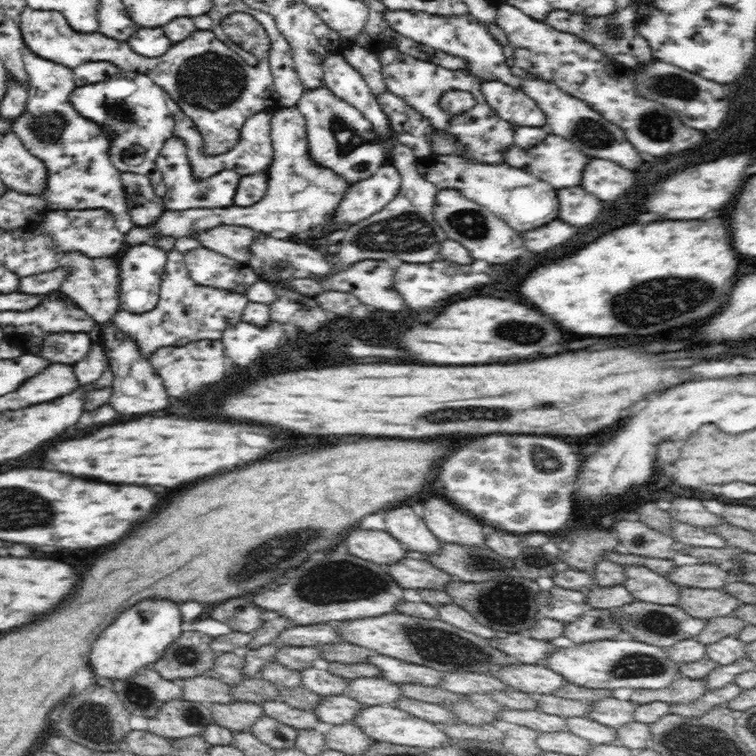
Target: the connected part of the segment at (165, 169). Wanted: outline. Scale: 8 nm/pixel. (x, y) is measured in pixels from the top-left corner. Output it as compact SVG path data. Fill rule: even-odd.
M170 138L164 144L160 156L156 159L156 166L162 172L162 179L164 179L164 185L166 185L166 194L162 198L167 210L182 211L190 208L210 209L232 206L241 174L236 174L234 170L222 170L222 172L218 172L210 178L198 179L194 177L192 166L188 164L186 148L182 138ZM180 150L184 154L180 154Z

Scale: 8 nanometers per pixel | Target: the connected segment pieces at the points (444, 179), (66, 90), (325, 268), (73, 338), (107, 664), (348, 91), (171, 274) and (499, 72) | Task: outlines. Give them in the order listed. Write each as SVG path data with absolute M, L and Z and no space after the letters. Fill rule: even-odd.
M428 156L416 158L416 168L424 178L438 186L438 190L458 190L468 200L474 200L501 218L510 228L518 232L530 232L558 218L558 195L556 190L520 168L512 166L480 166L460 156Z
M26 46L23 48L23 61L30 78L30 87L27 90L29 104L22 116L14 120L6 120L6 122L12 125L12 131L20 138L28 151L40 158L47 168L45 182L47 187L43 190L42 197L48 201L48 210L104 209L115 218L116 228L126 234L135 227L135 224L132 223L132 218L128 213L120 172L112 166L111 159L108 158L110 135L104 132L104 129L96 122L80 116L70 105L70 93L76 88L75 81L72 80L72 70L46 58L38 57Z
M258 232L258 238L254 238L250 246L250 260L247 265L254 270L260 281L271 281L273 283L293 278L308 278L310 275L324 276L332 270L336 258L330 258L322 254L320 250L302 243L289 240L272 238L268 234Z
M54 332L42 342L44 348L38 356L62 365L77 364L78 360L86 358L92 342L89 333Z
M144 600L142 604L124 610L124 614L120 614L120 618L116 618L116 622L112 622L112 626L108 626L108 630L104 630L104 634L100 634L92 644L92 652L86 662L94 676L109 682L126 680L148 664L160 660L183 632L179 608L166 600Z
M342 51L328 55L322 61L324 72L323 84L341 100L354 106L372 123L374 132L390 144L390 122L388 115L382 111L377 98L358 70L355 70L342 55Z
M174 248L166 251L166 266L156 308L148 314L132 314L120 309L112 317L111 323L125 336L129 336L139 351L149 358L160 348L184 346L204 339L221 340L229 326L242 321L242 312L248 302L246 294L202 286L192 280L184 262L184 254Z
M386 10L384 19L390 23L390 27L396 32L425 44L426 46L442 50L446 54L464 58L468 61L468 74L474 74L482 80L500 80L504 84L510 84L514 88L522 86L521 77L516 78L510 67L506 64L506 58L510 50L492 37L485 23L481 23L470 14L462 16L436 16L427 12L415 12L408 10Z

